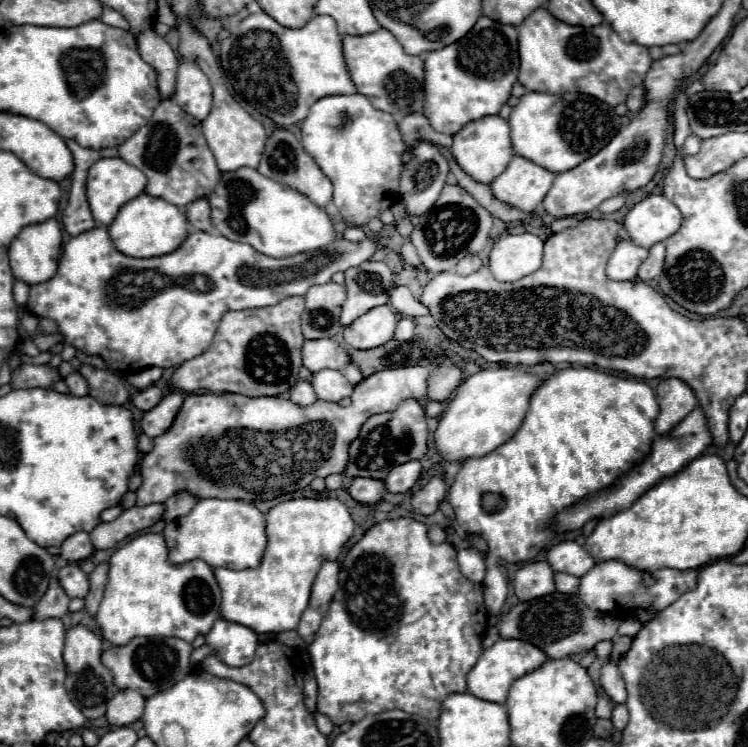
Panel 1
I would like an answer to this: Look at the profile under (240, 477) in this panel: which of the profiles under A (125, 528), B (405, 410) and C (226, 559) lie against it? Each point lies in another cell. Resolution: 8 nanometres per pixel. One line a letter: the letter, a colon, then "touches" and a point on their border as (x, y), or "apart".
A: touches (149, 504)
B: touches (371, 416)
C: touches (228, 498)

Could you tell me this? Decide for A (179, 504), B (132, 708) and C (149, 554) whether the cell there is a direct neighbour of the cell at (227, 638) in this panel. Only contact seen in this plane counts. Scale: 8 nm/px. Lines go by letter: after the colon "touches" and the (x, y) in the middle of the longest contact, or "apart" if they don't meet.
A: apart
B: apart
C: touches (212, 626)

